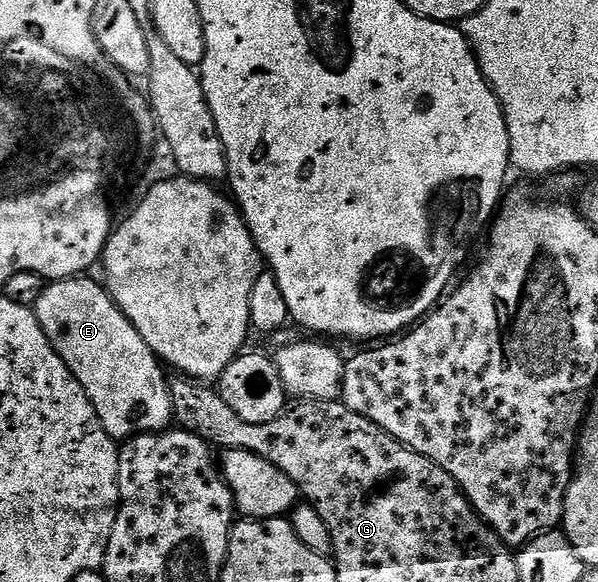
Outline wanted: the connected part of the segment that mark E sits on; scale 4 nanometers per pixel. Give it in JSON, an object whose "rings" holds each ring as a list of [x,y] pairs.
{"rings":[[[72,278],[69,280],[57,280],[48,283],[43,289],[41,298],[33,305],[35,309],[35,317],[43,324],[43,328],[47,331],[47,337],[51,340],[51,344],[57,350],[57,354],[71,368],[71,373],[77,378],[77,382],[81,382],[81,386],[85,390],[87,397],[93,402],[93,410],[97,410],[97,418],[101,422],[101,426],[116,442],[126,442],[132,436],[144,436],[147,432],[165,432],[172,427],[173,417],[171,414],[171,385],[169,376],[166,376],[164,365],[161,363],[154,350],[145,342],[145,338],[141,338],[141,334],[133,326],[133,322],[129,322],[129,318],[117,306],[117,302],[111,297],[110,292],[102,283],[99,284],[95,280],[87,280],[91,278]]]}

